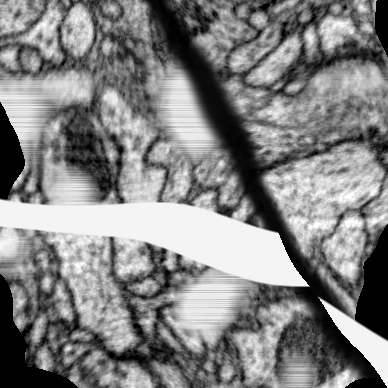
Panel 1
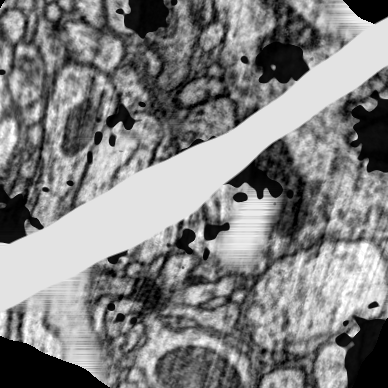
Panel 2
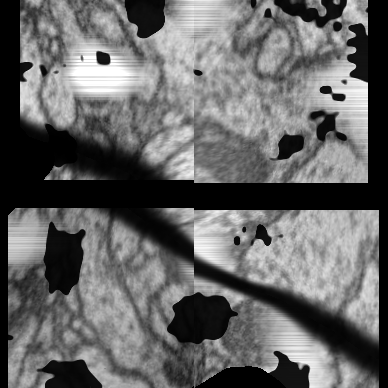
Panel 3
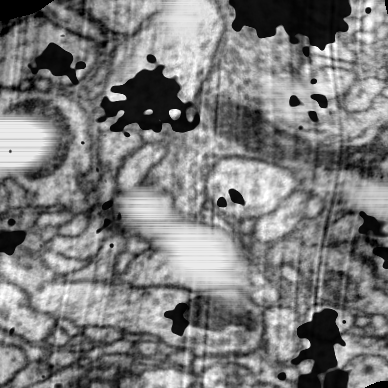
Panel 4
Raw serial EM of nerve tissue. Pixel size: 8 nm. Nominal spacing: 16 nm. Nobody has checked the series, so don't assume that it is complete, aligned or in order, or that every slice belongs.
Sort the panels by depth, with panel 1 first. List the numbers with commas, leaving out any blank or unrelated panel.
1, 4, 3, 2

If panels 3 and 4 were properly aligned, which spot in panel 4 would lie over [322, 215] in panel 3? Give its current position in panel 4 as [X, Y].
[193, 45]

